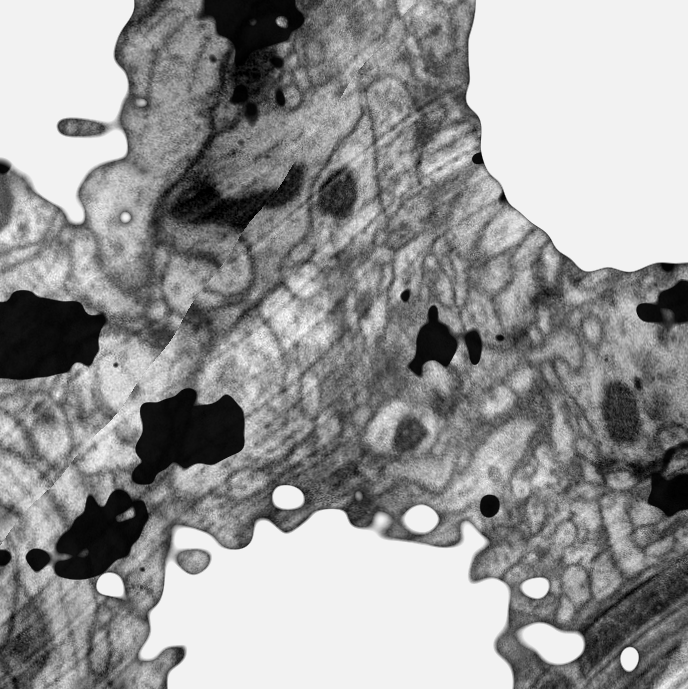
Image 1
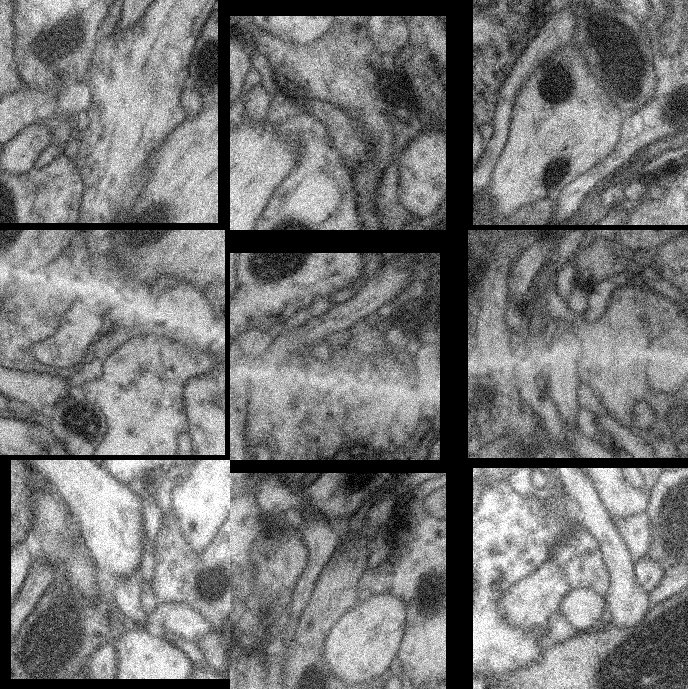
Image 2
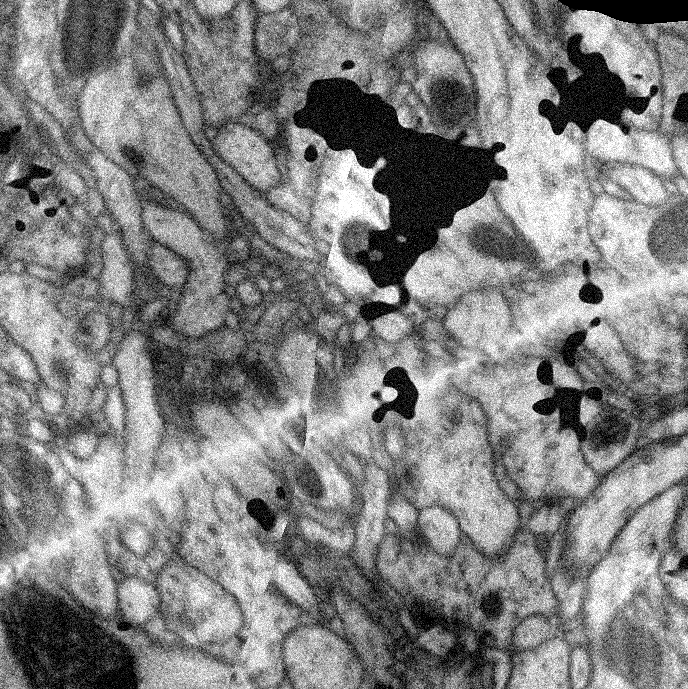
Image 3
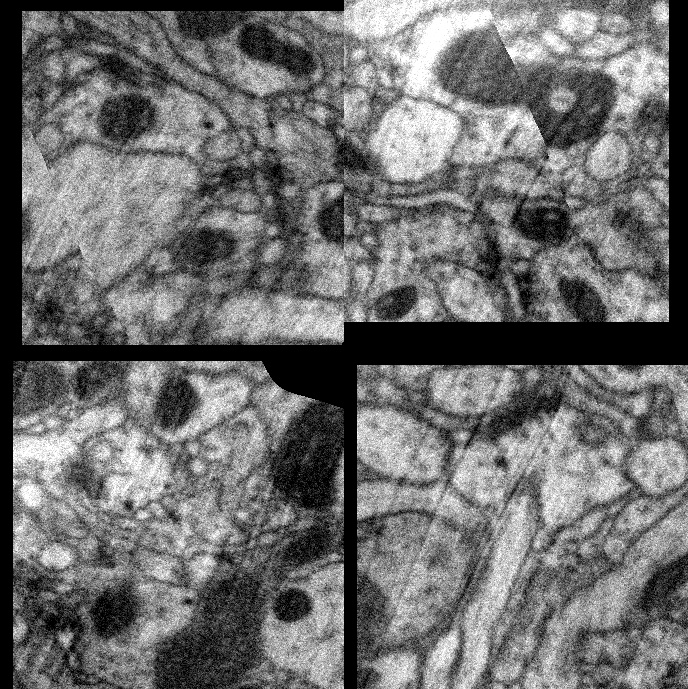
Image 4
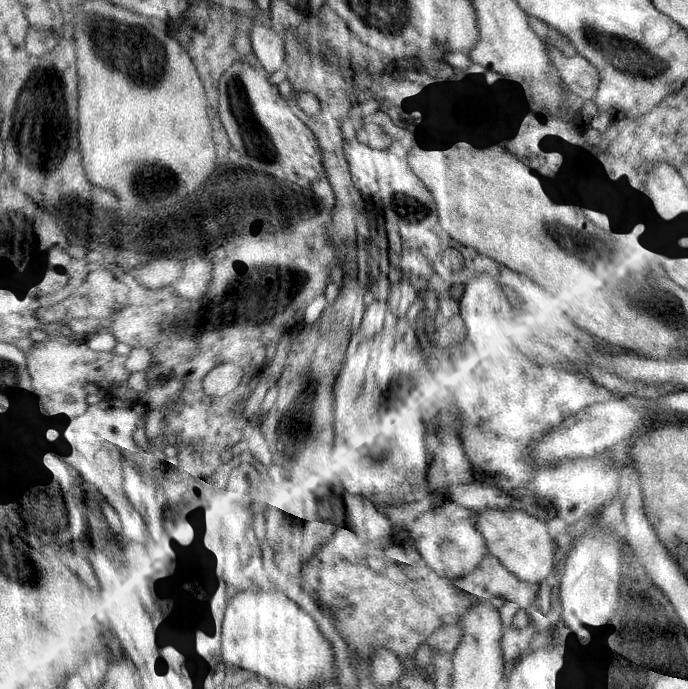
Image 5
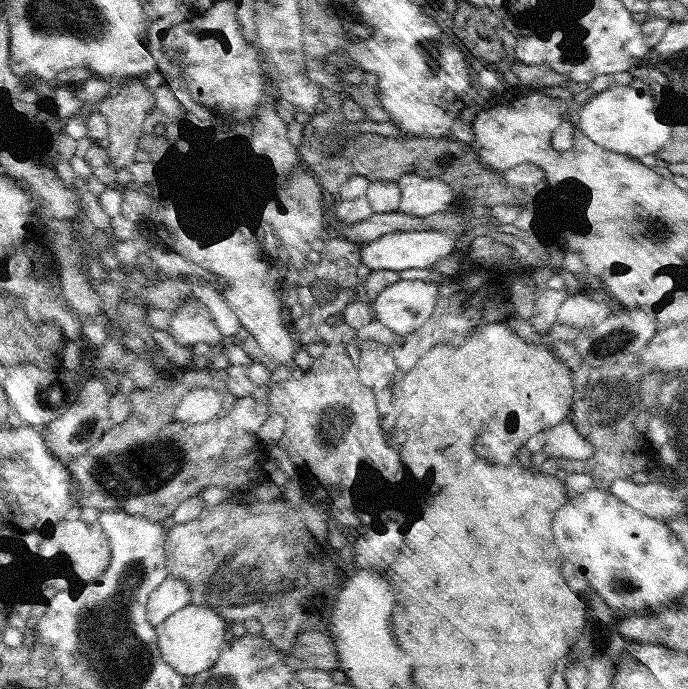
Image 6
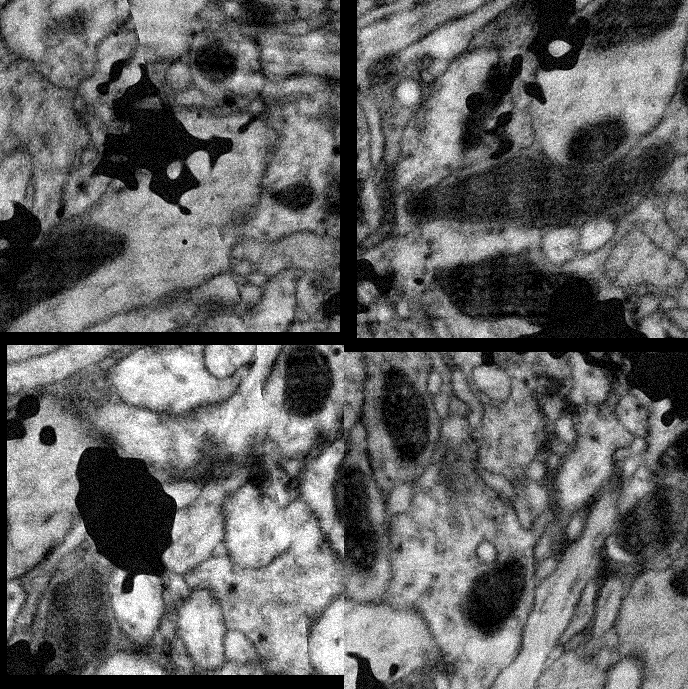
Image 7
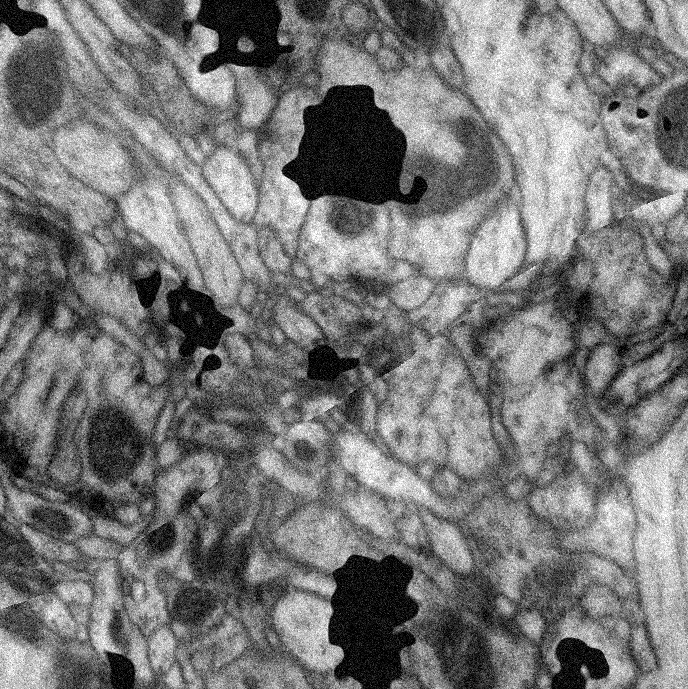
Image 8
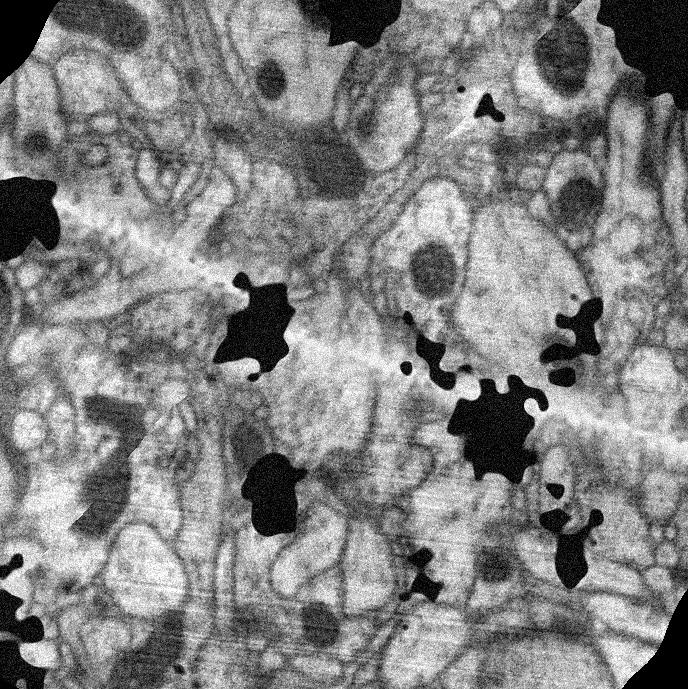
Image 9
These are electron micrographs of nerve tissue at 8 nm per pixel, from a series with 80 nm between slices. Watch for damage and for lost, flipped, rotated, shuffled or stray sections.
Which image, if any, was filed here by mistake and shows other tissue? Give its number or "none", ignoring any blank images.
6

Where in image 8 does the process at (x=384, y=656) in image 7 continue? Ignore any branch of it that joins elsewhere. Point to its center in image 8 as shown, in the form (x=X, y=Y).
(x=312, y=630)

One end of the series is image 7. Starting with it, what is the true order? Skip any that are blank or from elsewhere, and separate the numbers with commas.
7, 5, 4, 9, 2, 3, 1, 8

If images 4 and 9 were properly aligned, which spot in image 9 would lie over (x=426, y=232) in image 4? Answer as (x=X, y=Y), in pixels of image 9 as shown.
(x=245, y=586)

